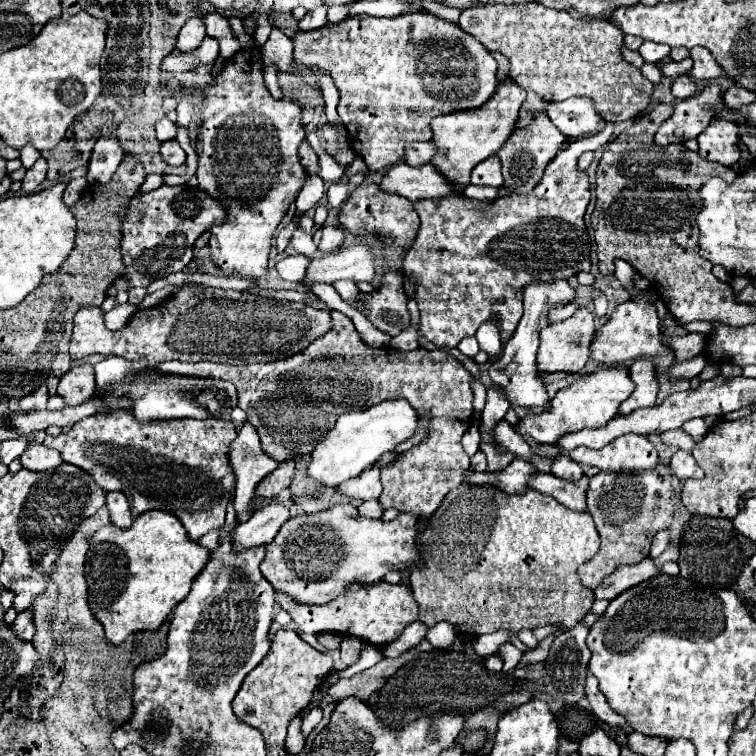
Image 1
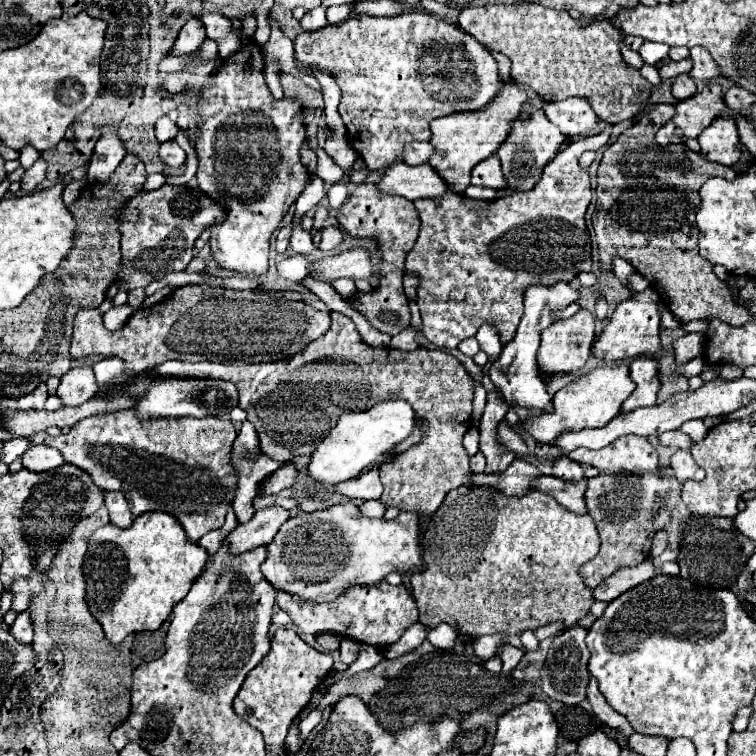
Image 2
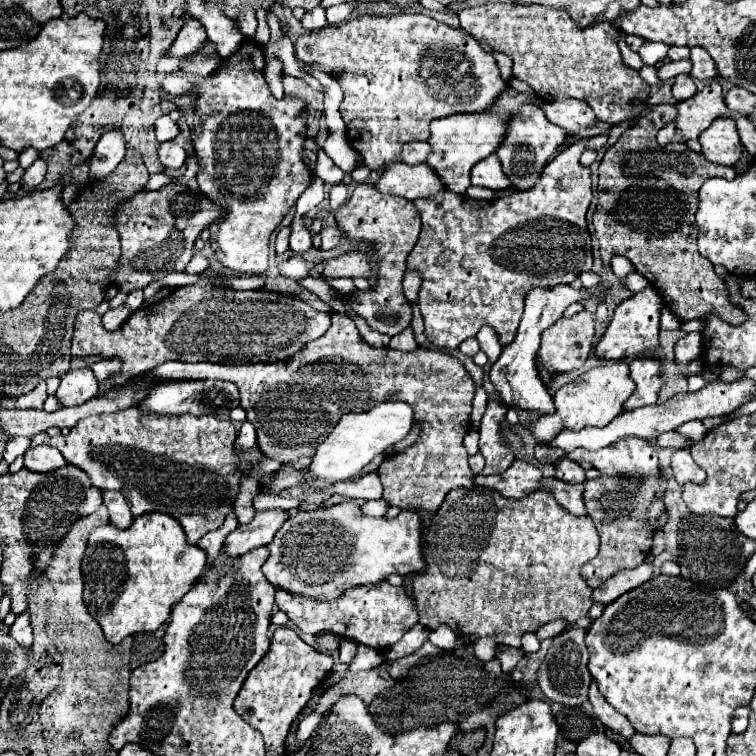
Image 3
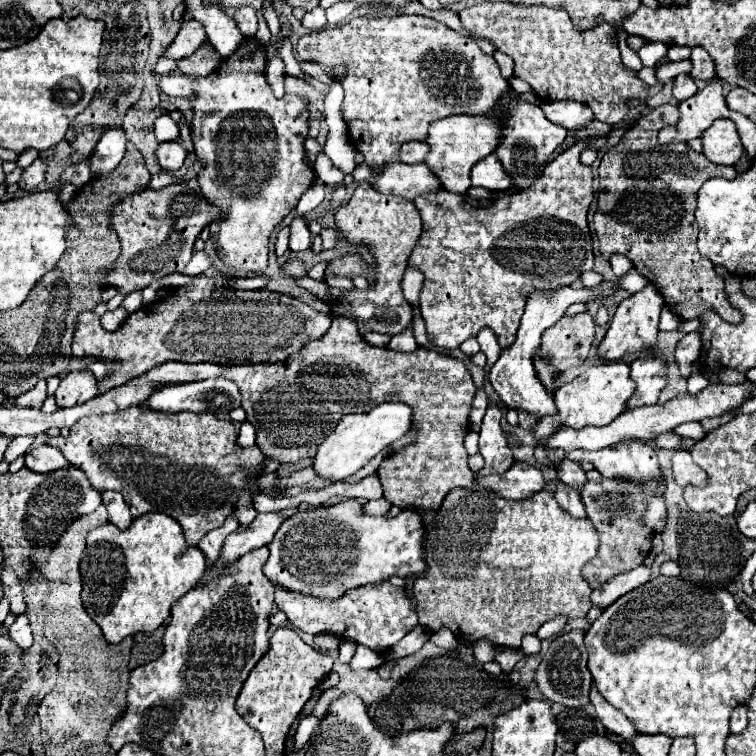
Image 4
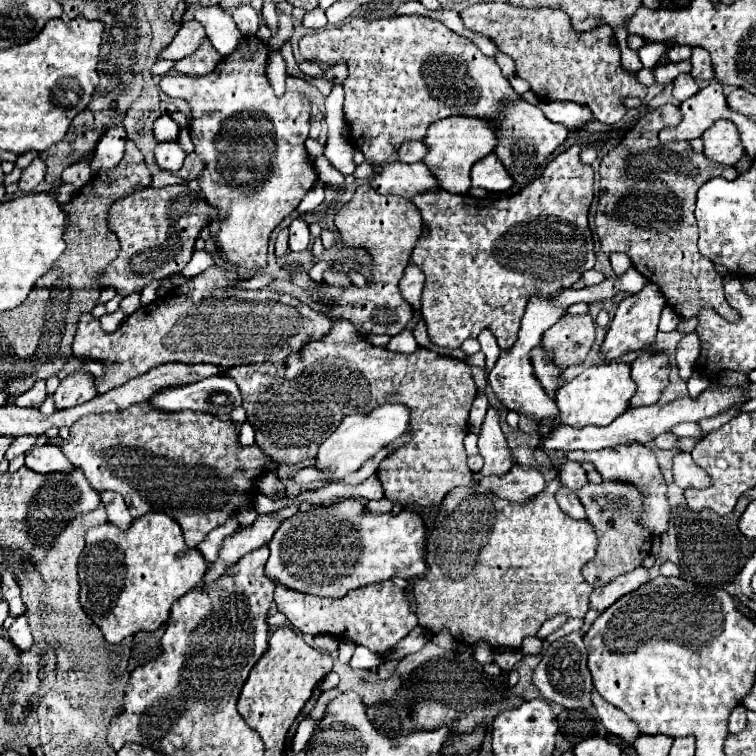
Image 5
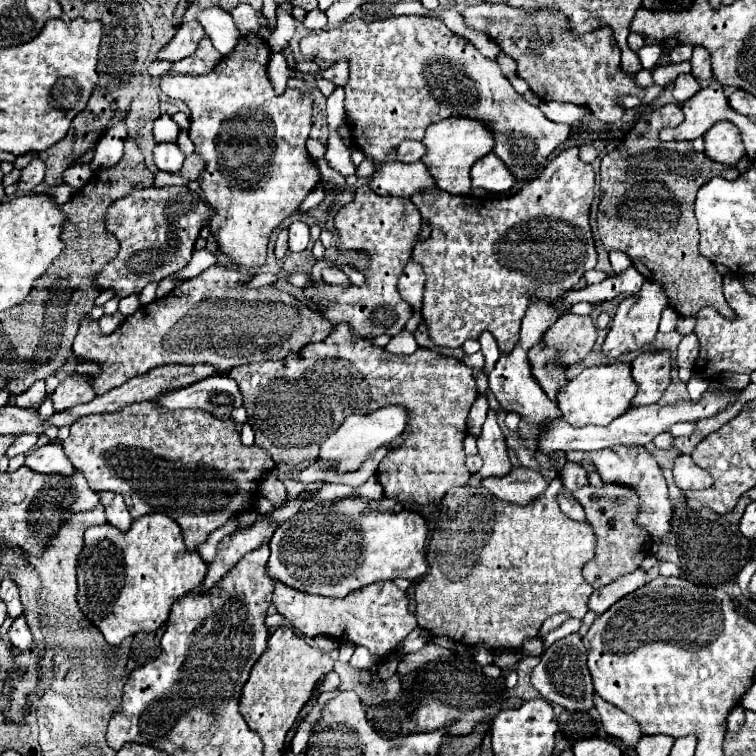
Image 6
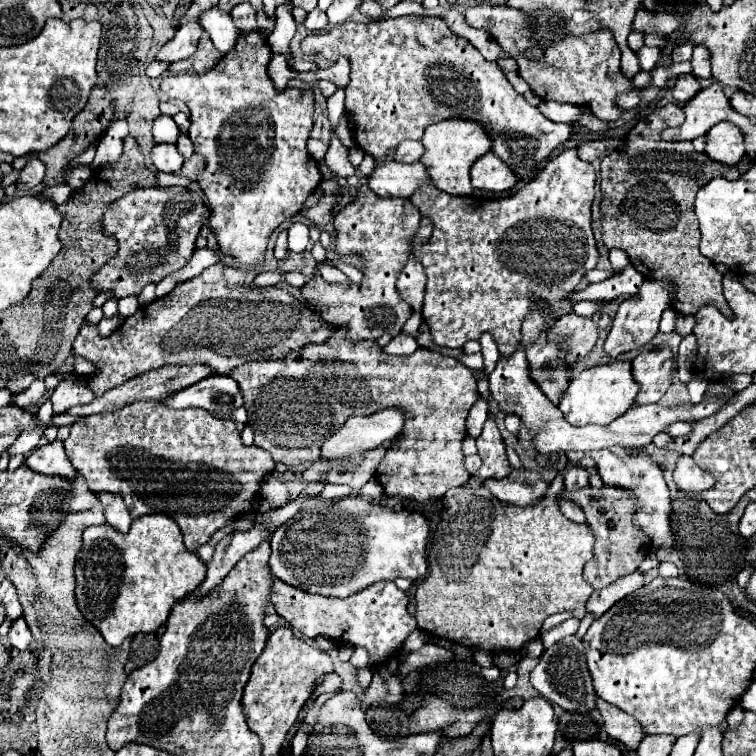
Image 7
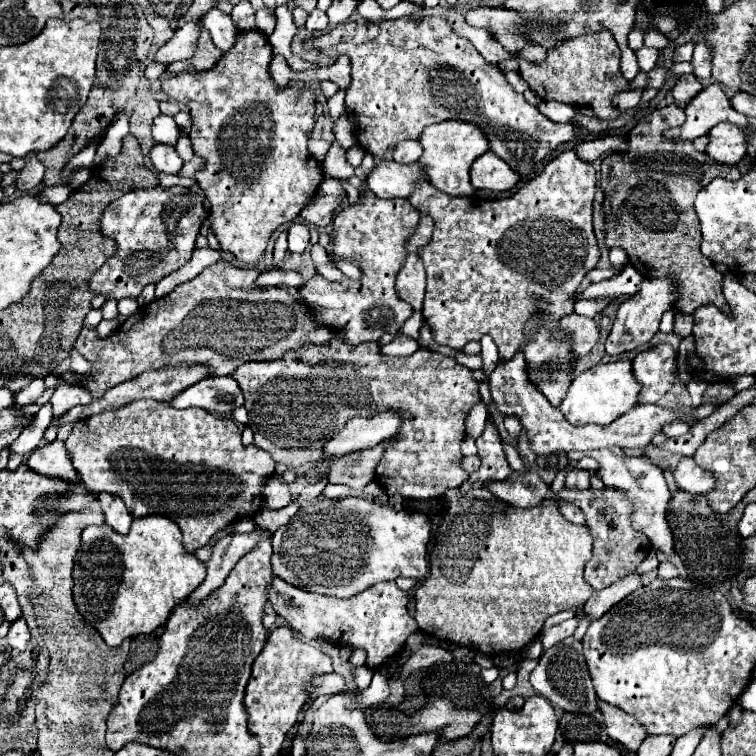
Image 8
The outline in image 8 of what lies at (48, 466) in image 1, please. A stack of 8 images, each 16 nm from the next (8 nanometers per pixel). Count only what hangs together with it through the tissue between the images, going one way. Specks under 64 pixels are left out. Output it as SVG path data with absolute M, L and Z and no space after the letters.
M54 440L52 444L34 450L28 460L28 468L48 478L62 478L66 482L78 480L78 472L72 468L72 456L68 456L62 440Z

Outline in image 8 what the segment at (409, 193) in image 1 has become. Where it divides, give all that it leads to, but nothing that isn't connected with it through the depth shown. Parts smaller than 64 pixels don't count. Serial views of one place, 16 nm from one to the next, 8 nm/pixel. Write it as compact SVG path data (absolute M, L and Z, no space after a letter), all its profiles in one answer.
M382 160L366 176L366 186L374 196L392 200L392 198L408 198L418 180L426 180L426 174L422 172L418 162L398 164L394 160Z

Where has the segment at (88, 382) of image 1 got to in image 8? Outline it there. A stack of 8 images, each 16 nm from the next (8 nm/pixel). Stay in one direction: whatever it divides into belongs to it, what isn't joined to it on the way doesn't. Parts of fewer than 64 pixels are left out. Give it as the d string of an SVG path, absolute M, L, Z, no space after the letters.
M62 382L58 384L50 404L52 404L52 414L54 418L62 418L70 408L78 404L90 404L92 396L88 396L88 390L82 386L76 386L72 382Z

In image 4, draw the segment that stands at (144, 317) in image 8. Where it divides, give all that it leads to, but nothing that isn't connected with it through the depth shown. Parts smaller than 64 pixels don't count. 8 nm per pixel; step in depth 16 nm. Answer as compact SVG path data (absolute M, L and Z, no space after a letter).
M208 268L196 276L194 282L172 288L166 296L146 304L146 310L140 308L126 318L116 330L116 346L112 342L114 334L102 330L100 318L94 316L94 312L82 312L76 324L72 354L120 362L118 369L97 381L99 394L104 394L164 362L210 362L232 366L286 360L310 340L318 340L328 332L332 320L324 312L268 288L236 290L230 286L232 278L236 278L236 274Z

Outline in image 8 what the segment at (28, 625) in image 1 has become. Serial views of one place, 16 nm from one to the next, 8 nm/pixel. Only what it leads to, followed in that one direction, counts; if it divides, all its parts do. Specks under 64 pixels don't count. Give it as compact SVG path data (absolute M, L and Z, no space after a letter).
M18 618L18 620L12 622L12 626L10 626L10 632L8 632L8 636L6 636L6 646L12 648L12 650L22 652L28 642L30 642L28 626L26 626L24 618Z

